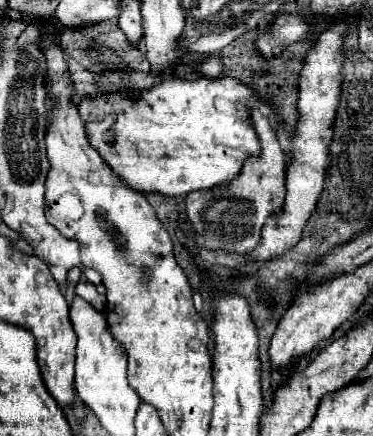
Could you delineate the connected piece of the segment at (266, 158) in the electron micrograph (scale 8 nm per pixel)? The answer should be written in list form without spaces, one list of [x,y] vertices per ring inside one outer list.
[[[253,110],[251,112],[253,128],[261,142],[261,154],[255,158],[247,158],[237,180],[227,182],[227,186],[217,186],[215,190],[201,190],[195,194],[187,194],[185,212],[191,230],[201,246],[209,250],[221,250],[229,254],[243,254],[253,250],[259,244],[261,228],[265,220],[279,212],[285,198],[285,154],[279,146],[275,130],[269,120]]]

